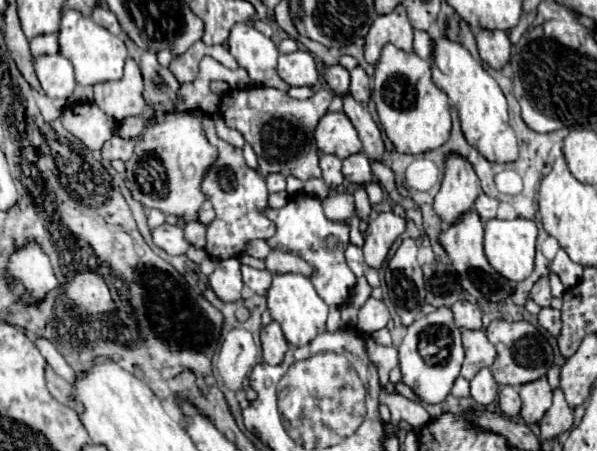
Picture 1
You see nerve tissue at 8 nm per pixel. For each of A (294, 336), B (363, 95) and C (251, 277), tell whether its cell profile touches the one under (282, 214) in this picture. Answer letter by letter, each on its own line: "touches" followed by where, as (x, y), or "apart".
A: touches (317, 292)
B: apart
C: apart

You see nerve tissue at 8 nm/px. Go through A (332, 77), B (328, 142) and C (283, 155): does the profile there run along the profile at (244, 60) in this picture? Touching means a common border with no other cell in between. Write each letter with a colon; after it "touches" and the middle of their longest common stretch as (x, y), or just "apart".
A: apart
B: apart
C: touches (270, 87)

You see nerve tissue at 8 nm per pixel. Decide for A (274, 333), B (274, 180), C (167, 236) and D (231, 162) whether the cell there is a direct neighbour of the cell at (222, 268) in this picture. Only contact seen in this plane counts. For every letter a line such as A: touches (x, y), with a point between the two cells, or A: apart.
A: apart
B: apart
C: apart
D: touches (228, 258)

